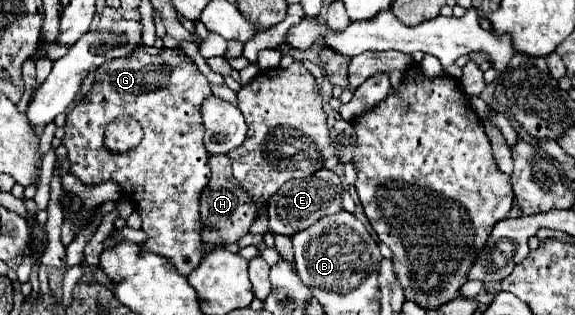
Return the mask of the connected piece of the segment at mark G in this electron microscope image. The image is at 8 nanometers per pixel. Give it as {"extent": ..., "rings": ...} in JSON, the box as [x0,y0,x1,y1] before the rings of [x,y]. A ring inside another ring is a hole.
{"extent":[62,49,212,275],"rings":[[[136,49],[132,55],[124,59],[114,59],[102,65],[96,71],[96,83],[92,91],[78,103],[66,119],[62,145],[68,149],[70,159],[70,173],[76,175],[84,185],[98,185],[102,181],[118,181],[126,199],[134,203],[142,217],[142,229],[148,233],[148,241],[144,243],[146,249],[170,259],[178,273],[188,275],[198,267],[202,261],[202,239],[200,239],[200,213],[198,213],[198,199],[202,189],[210,179],[208,167],[208,151],[204,149],[204,127],[200,117],[202,101],[212,95],[210,83],[198,71],[198,67],[182,55],[178,49],[160,49],[160,55],[150,55],[142,49]],[[118,115],[134,117],[142,129],[144,139],[136,149],[128,153],[110,153],[104,143],[104,129],[108,121],[116,119]]]}

